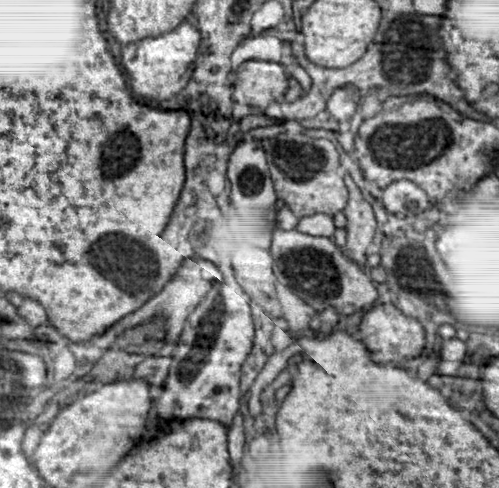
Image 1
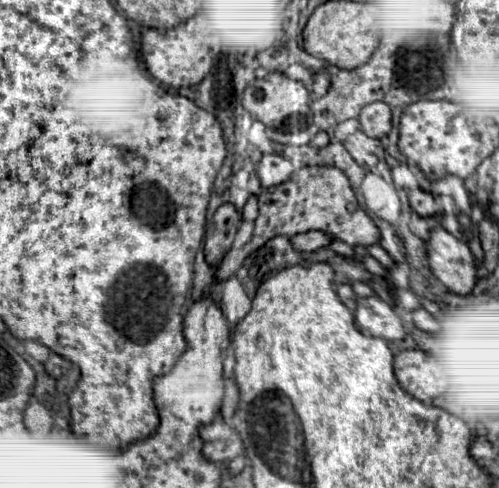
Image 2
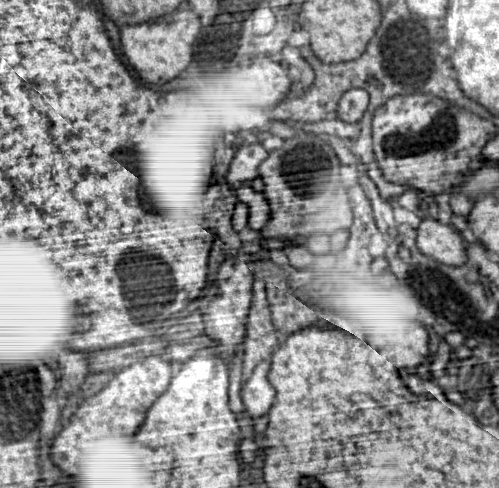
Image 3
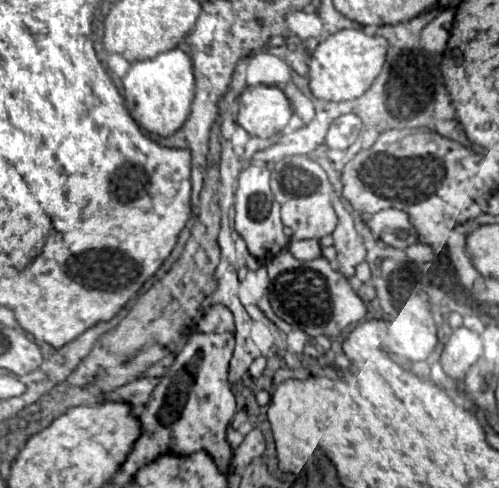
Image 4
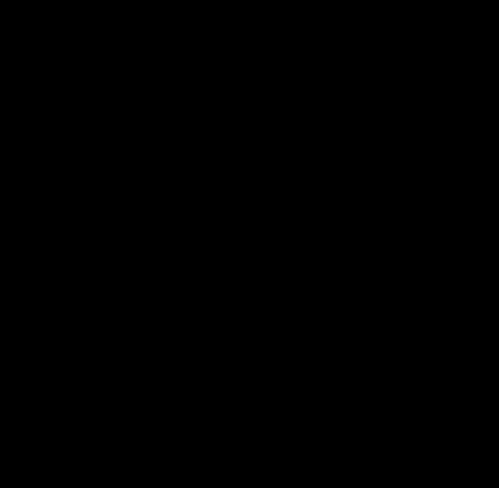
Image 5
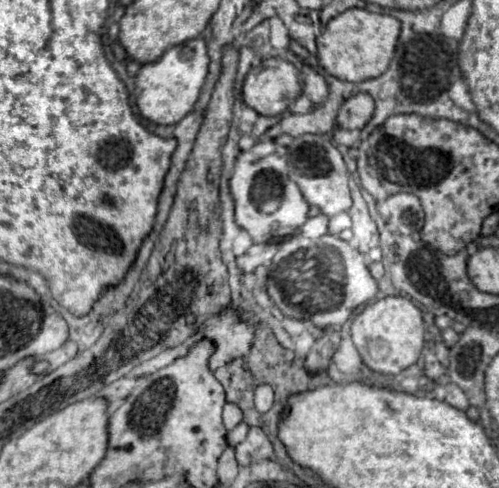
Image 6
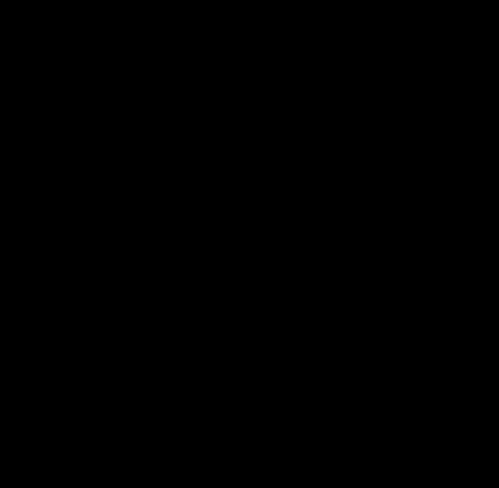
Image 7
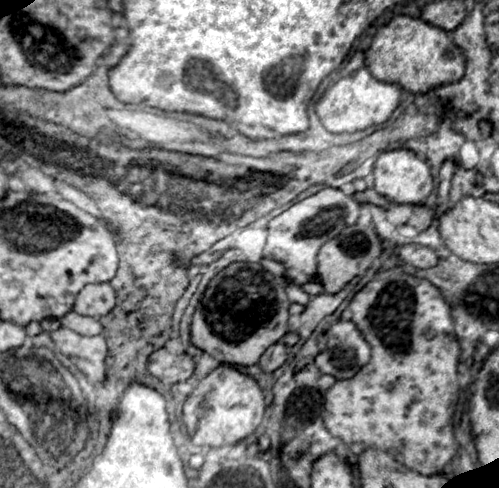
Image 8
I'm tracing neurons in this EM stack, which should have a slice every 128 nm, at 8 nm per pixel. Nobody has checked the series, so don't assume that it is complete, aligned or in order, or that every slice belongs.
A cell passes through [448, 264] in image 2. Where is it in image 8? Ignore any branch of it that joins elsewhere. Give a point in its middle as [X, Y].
[330, 479]

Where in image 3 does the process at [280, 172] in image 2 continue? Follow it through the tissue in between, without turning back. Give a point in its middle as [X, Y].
[243, 171]

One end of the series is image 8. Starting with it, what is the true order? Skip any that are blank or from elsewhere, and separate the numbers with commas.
8, 6, 4, 1, 3, 2

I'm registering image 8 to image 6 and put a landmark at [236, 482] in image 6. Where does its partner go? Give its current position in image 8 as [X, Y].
[36, 341]

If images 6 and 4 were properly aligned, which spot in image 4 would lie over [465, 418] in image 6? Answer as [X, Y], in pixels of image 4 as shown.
[473, 424]

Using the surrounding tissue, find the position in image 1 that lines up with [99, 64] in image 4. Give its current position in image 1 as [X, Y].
[101, 47]

